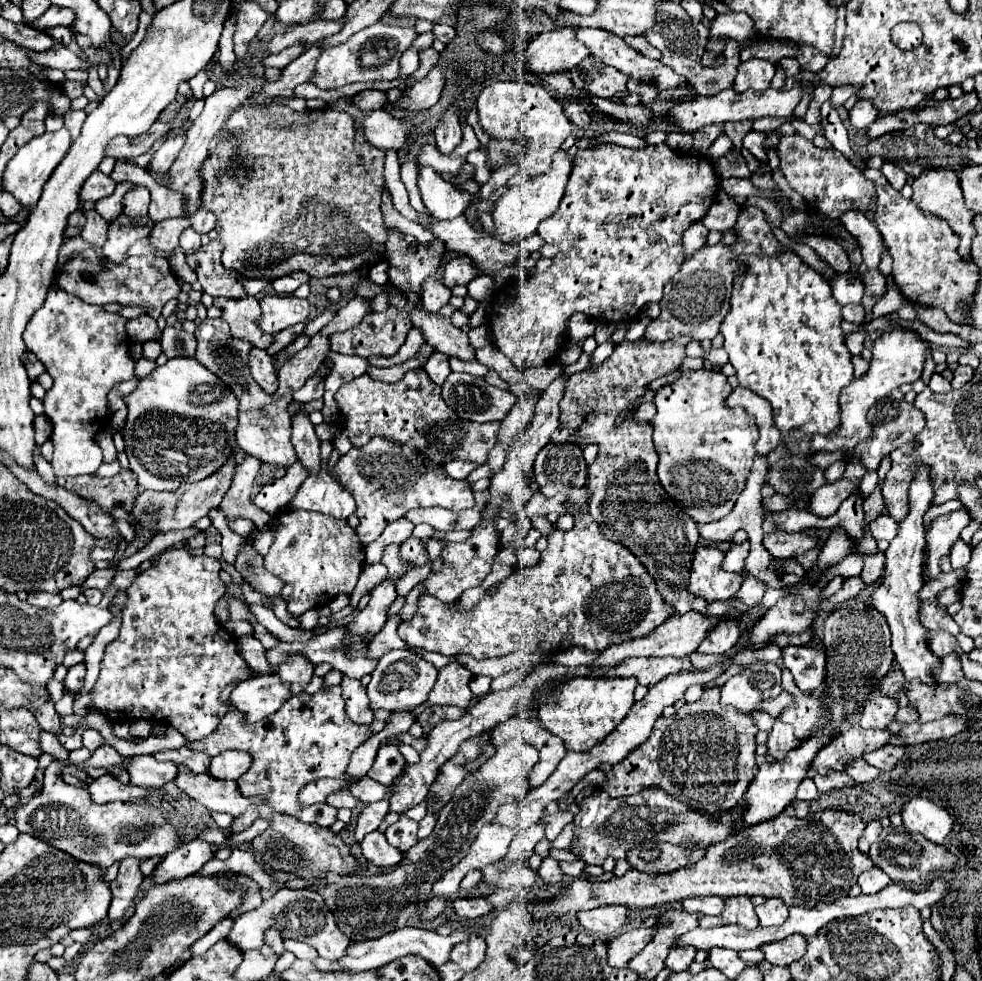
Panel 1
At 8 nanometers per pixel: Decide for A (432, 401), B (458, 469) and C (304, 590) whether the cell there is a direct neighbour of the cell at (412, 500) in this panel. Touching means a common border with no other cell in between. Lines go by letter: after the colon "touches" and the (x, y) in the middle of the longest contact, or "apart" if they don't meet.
A: touches (401, 443)
B: touches (450, 475)
C: touches (358, 539)

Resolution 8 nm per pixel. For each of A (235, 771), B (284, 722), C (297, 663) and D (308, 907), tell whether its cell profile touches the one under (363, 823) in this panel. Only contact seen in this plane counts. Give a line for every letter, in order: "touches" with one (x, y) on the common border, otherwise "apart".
A: apart
B: apart
C: apart
D: apart

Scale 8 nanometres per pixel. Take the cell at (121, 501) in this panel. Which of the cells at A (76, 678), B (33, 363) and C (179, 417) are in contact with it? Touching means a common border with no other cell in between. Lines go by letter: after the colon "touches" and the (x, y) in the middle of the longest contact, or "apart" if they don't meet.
A: apart
B: apart
C: touches (136, 478)

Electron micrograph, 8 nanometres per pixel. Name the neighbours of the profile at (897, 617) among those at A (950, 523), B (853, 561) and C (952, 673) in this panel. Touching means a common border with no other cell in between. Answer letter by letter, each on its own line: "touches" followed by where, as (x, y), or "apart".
A: touches (924, 547)
B: apart
C: touches (935, 668)

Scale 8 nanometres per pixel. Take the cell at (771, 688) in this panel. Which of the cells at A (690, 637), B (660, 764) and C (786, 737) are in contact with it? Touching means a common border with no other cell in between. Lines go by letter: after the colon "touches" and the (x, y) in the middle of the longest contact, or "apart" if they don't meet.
A: apart
B: touches (731, 704)
C: apart

